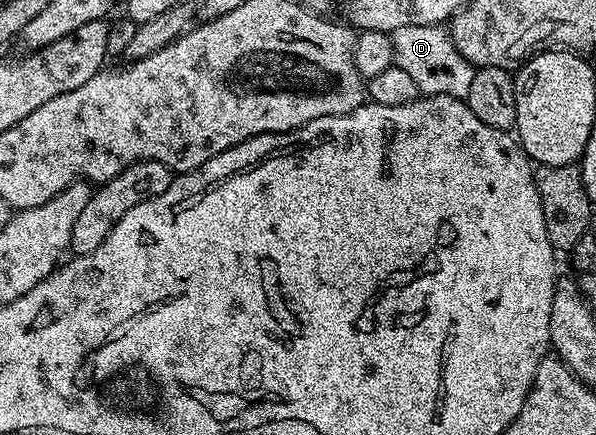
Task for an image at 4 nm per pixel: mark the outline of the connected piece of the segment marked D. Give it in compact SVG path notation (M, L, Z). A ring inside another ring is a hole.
M439 24L430 26L398 26L392 37L392 58L395 67L406 70L414 82L418 82L425 96L459 96L470 94L470 82L474 82L476 69L458 50L452 41L451 31Z

